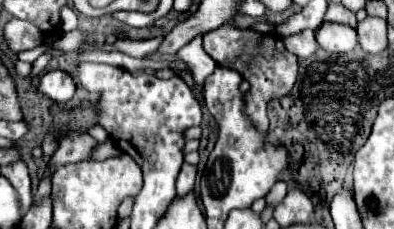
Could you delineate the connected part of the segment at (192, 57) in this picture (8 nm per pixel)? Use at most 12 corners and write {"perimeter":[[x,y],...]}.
{"perimeter":[[202,34],[173,56],[155,51],[153,61],[184,61],[202,91],[216,62],[204,51]]}

